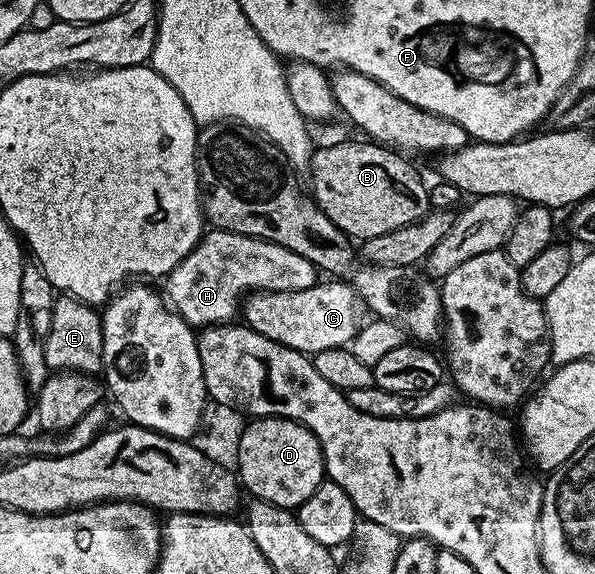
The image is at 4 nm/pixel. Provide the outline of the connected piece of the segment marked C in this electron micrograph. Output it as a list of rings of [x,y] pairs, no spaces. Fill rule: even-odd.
[[[322,279],[304,291],[251,293],[245,298],[240,313],[245,324],[260,335],[313,355],[329,349],[349,346],[360,328],[360,298],[351,285],[341,279]],[[246,316],[246,317],[245,317]]]

